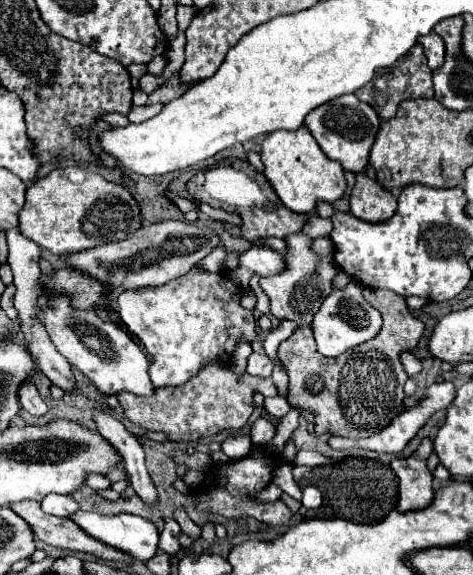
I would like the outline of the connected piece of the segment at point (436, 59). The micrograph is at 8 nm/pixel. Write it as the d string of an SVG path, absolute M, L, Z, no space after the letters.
M433 31L431 35L423 35L423 39L419 39L419 43L425 49L425 55L429 59L429 67L431 69L441 67L443 61L445 61L445 45L443 45L443 39Z

